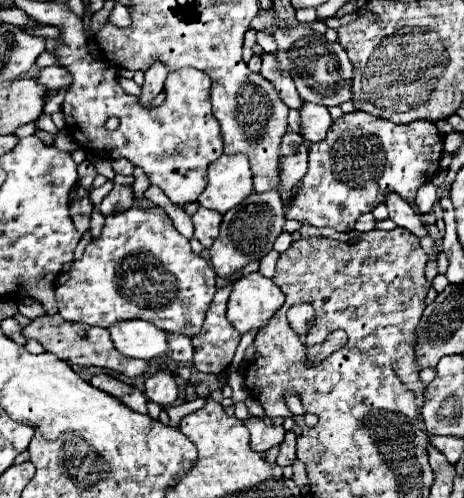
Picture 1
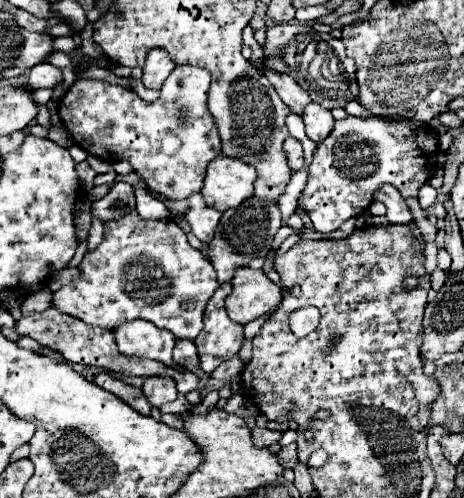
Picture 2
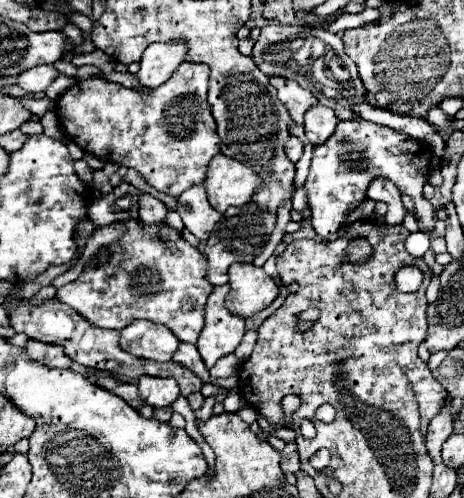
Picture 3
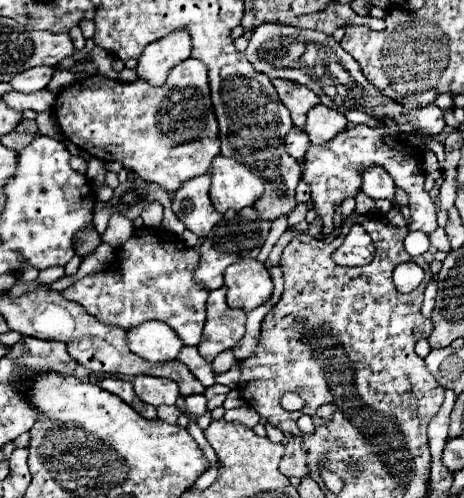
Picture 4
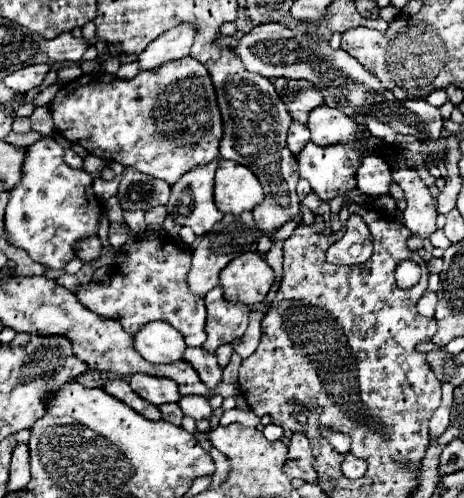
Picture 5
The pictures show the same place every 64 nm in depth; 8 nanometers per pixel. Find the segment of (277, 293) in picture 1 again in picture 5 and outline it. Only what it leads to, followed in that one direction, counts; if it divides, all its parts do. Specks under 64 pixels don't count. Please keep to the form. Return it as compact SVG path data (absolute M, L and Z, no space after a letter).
M252 250L240 254L236 260L232 260L232 264L224 268L224 272L220 272L220 286L224 288L224 298L228 298L230 302L242 302L246 306L252 306L254 302L262 302L272 282L274 282L272 268L258 252L252 252Z

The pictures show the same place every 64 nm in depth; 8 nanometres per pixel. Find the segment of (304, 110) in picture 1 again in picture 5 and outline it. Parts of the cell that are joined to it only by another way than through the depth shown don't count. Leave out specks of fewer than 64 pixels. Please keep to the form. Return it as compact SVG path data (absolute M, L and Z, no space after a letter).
M326 104L310 112L308 128L312 132L312 142L318 146L356 142L364 136L364 132L368 132L364 124L358 124L354 118Z

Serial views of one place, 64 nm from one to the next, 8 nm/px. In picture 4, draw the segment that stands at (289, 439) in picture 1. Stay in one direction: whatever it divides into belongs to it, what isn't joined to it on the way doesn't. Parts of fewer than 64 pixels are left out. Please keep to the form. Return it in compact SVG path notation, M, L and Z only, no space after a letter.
M290 436L288 444L286 444L286 454L280 460L280 470L292 478L304 478L308 476L308 468L306 468L306 450L302 446L302 440L298 436Z

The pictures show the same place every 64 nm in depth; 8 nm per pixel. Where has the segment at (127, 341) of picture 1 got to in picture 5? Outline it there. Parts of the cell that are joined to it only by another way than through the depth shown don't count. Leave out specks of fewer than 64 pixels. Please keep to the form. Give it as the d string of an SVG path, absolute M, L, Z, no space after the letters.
M148 322L136 336L134 348L146 362L170 364L182 360L186 344L180 332L164 322Z

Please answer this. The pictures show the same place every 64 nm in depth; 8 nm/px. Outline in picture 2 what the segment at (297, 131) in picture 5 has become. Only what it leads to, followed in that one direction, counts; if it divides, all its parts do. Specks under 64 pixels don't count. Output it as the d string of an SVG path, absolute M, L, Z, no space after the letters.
M288 136L286 142L284 142L284 152L286 152L286 158L288 158L290 168L292 168L294 172L300 170L302 164L304 164L304 158L302 158L302 144L300 144L296 138Z

